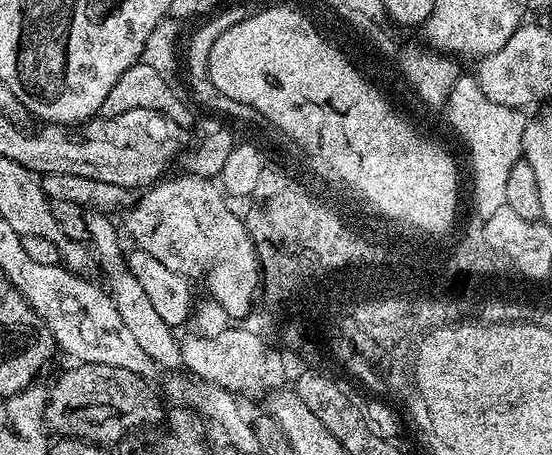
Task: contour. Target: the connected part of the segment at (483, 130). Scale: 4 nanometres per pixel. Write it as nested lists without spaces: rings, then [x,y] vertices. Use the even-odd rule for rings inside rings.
[[[458,76],[453,84],[453,90],[447,102],[449,109],[449,121],[452,130],[466,137],[472,146],[474,161],[477,164],[477,196],[475,203],[480,203],[480,216],[488,218],[499,207],[503,207],[507,199],[507,179],[511,175],[511,167],[522,160],[523,135],[525,134],[526,114],[519,109],[503,107],[487,95],[483,95],[480,86],[477,85],[476,76]]]

